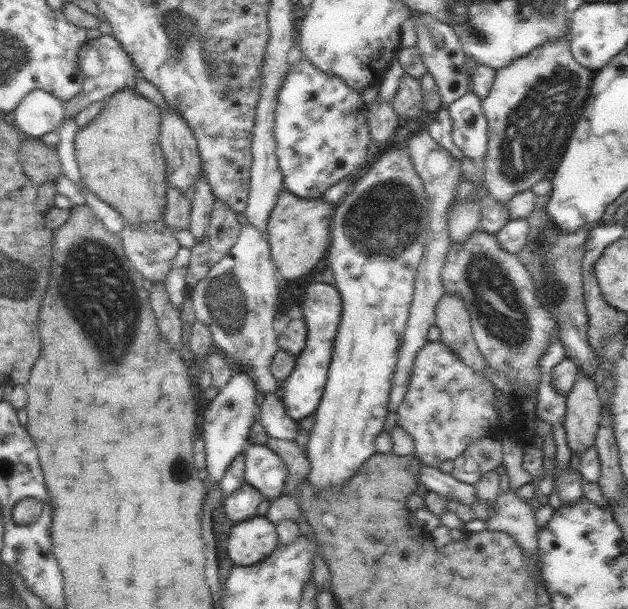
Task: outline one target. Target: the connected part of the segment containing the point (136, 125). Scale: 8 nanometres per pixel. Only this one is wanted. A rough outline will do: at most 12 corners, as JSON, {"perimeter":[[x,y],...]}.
{"perimeter":[[116,92],[74,138],[81,179],[133,227],[163,220],[158,104]]}

